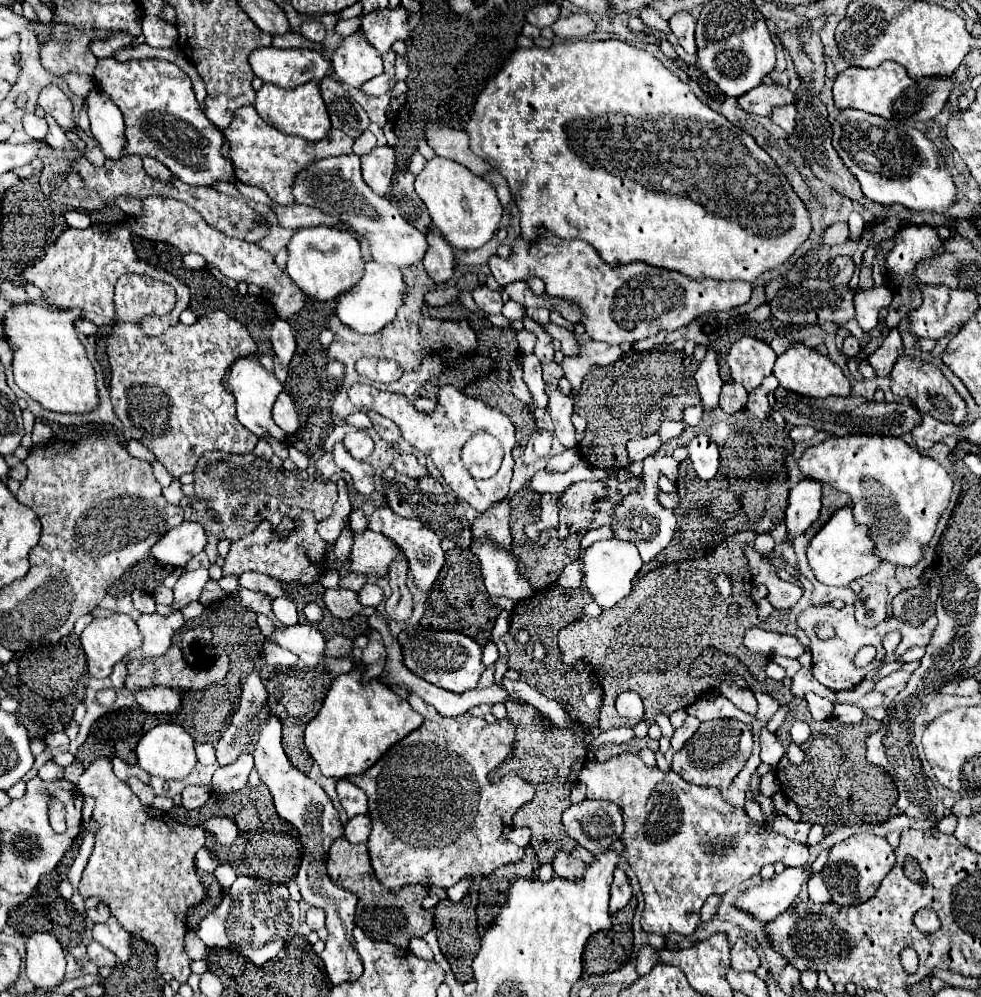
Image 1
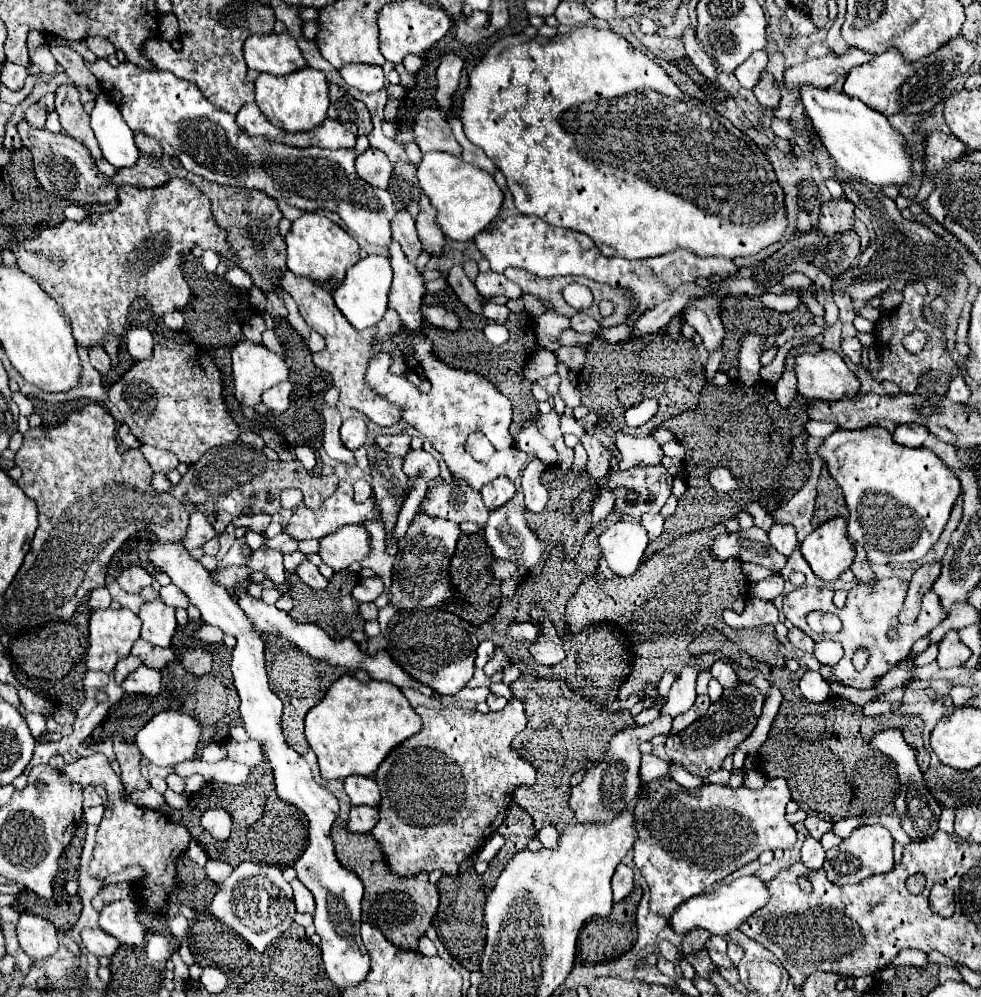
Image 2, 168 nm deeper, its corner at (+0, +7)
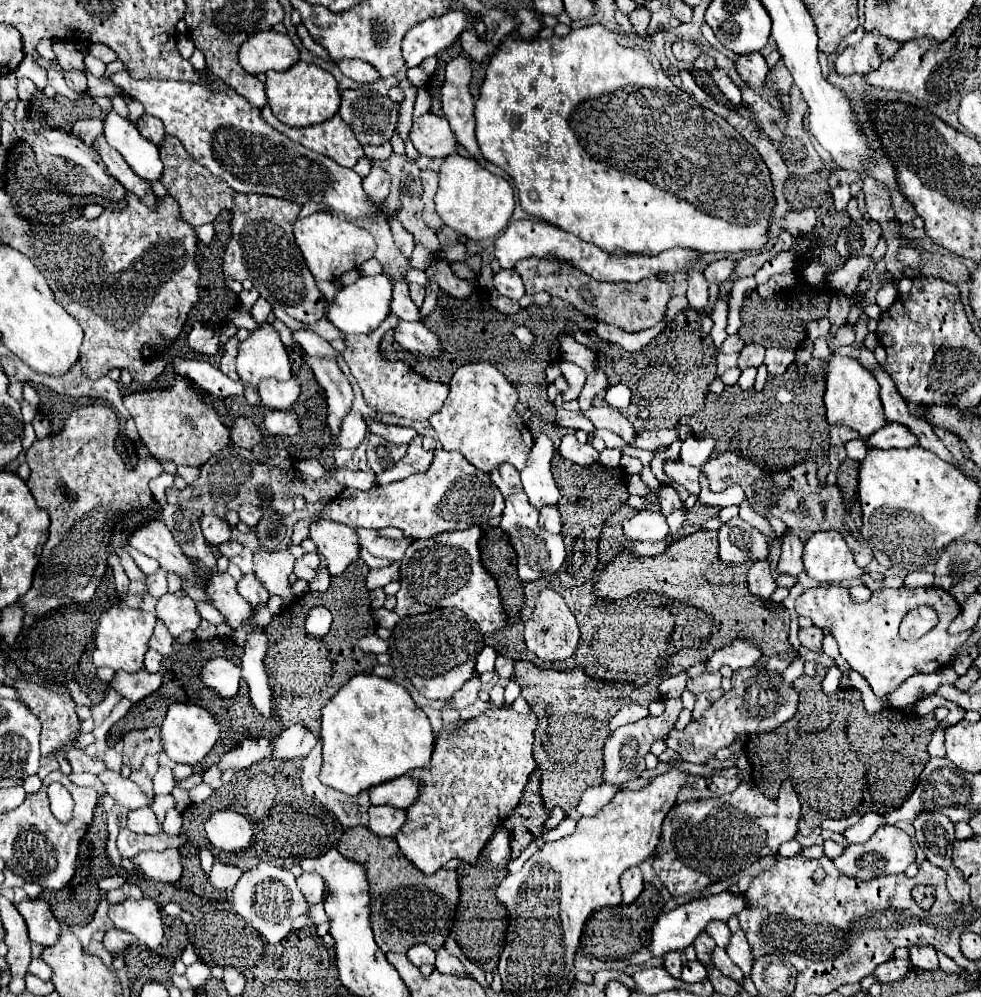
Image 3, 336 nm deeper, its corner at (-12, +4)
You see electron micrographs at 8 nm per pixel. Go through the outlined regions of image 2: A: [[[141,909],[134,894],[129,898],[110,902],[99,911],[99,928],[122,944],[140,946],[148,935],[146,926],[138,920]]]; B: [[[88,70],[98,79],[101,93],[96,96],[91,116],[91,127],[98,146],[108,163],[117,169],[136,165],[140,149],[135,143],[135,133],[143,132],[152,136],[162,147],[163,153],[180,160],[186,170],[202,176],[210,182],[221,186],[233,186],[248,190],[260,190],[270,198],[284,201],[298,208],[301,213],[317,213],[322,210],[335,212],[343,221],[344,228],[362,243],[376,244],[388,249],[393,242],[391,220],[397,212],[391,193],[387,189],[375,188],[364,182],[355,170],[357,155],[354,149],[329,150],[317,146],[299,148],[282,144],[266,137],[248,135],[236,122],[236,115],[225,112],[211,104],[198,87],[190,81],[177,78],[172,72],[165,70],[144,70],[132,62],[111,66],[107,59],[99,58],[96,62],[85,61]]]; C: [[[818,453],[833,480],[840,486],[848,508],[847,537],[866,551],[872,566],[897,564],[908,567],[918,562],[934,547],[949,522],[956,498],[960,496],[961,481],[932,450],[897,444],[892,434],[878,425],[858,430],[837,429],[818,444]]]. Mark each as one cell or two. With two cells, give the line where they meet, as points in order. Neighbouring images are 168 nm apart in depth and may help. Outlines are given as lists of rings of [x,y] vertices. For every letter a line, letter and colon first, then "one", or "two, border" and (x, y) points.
A: one
B: two, border (102, 92), (113, 101), (125, 123), (134, 133)
C: one

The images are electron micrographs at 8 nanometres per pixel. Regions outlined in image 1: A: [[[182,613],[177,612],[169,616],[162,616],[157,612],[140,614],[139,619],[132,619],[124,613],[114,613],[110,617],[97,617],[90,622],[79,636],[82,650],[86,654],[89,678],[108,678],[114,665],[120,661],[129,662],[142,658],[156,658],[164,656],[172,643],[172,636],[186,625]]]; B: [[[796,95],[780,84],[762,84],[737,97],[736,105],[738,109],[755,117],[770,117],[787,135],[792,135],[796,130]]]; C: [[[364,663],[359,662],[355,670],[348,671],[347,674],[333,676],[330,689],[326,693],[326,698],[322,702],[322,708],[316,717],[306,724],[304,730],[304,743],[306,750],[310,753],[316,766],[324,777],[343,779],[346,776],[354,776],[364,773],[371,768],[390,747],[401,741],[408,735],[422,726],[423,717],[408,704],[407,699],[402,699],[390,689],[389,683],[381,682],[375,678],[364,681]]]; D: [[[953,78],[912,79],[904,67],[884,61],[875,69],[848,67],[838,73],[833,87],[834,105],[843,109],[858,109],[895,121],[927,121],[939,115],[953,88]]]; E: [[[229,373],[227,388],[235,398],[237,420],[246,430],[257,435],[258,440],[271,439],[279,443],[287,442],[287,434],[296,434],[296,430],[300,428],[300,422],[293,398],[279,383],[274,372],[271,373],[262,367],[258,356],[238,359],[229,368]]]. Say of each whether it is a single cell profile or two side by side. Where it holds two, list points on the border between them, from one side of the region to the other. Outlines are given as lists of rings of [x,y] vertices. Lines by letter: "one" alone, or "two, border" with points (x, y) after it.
A: two, border (135, 620), (134, 622), (141, 637), (141, 644), (123, 660)
B: two, border (794, 102), (776, 106), (771, 111), (770, 116)
C: one
D: one
E: two, border (284, 390), (277, 395), (272, 403), (271, 416), (275, 424), (286, 434)

